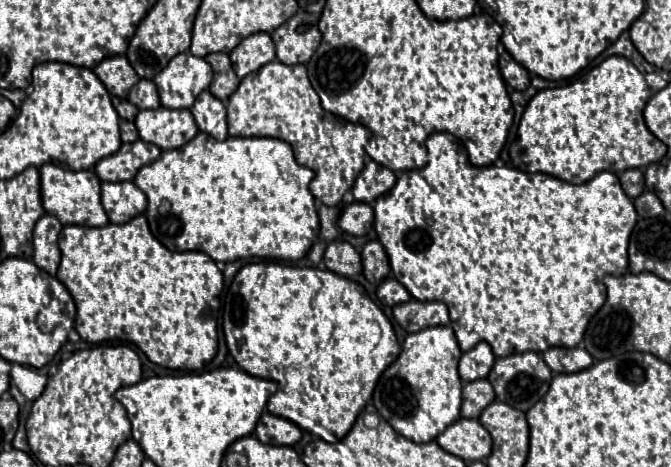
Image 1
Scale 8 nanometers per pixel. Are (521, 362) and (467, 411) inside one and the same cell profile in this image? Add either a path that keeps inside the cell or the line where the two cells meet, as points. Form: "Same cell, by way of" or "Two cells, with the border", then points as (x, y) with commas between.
Two cells, with the border (487, 378), (488, 381), (490, 381), (490, 383), (492, 384), (492, 387), (494, 388), (496, 394), (495, 400)

